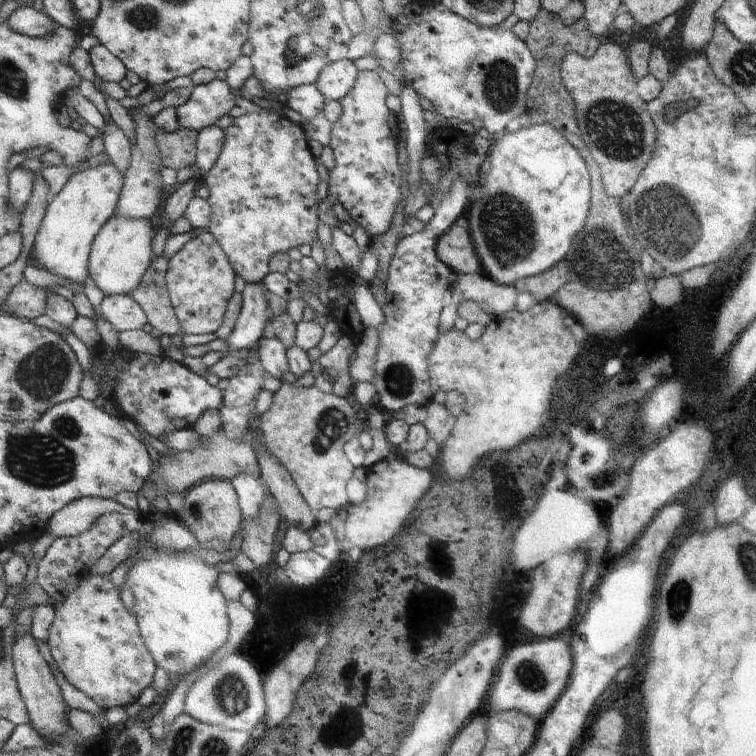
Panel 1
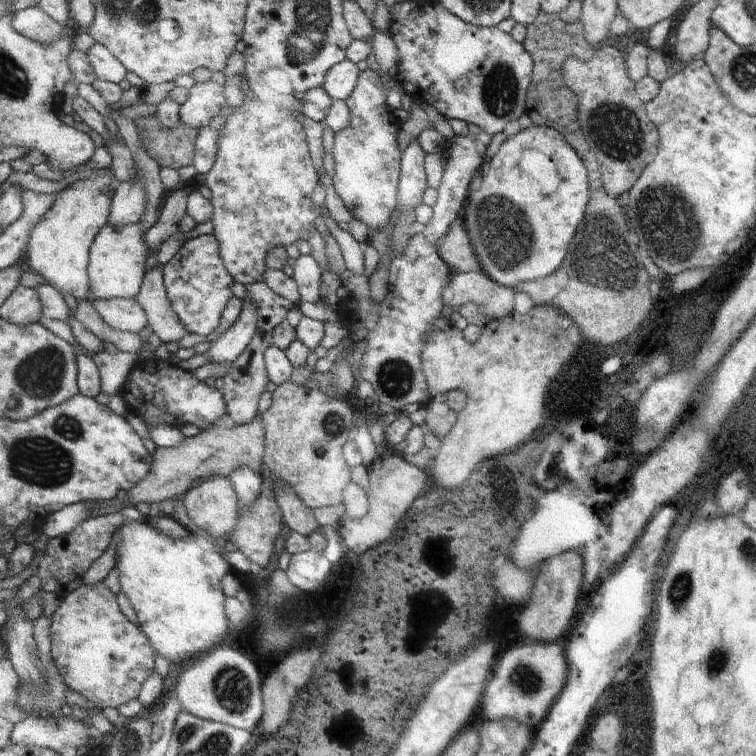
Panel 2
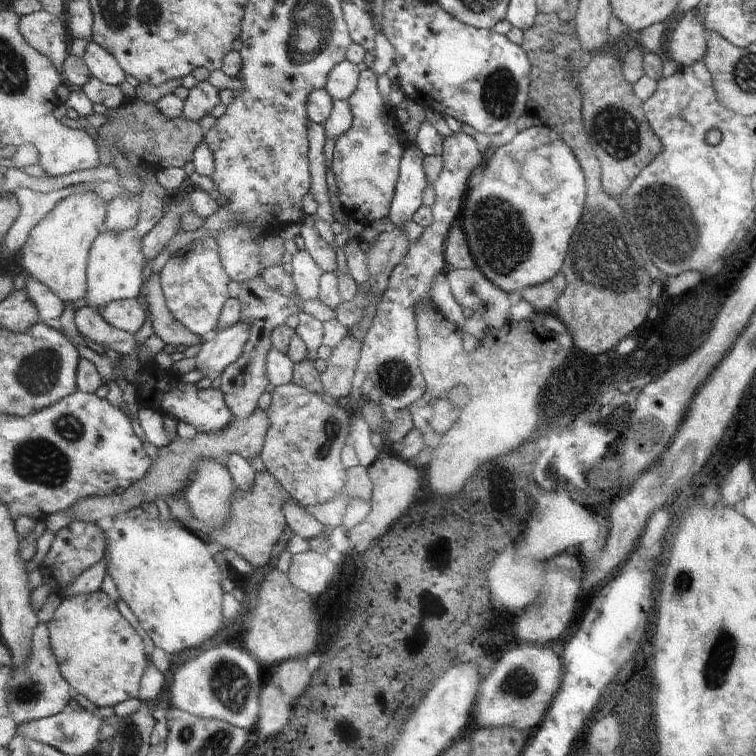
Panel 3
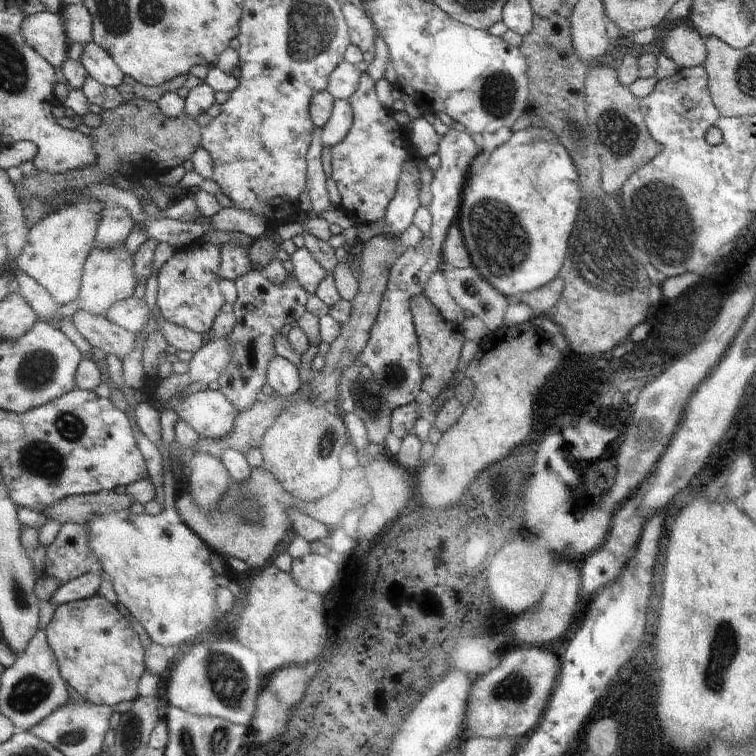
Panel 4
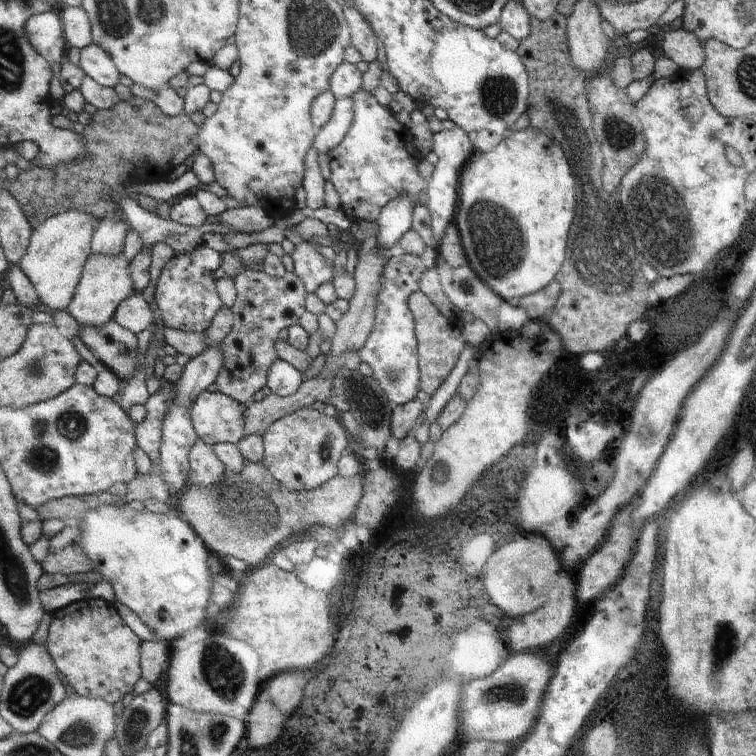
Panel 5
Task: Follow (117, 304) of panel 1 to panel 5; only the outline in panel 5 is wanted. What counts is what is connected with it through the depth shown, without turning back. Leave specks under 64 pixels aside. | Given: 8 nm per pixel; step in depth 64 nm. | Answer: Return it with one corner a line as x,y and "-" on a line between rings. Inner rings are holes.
135,292
129,298
126,298
115,314
114,320
123,328
131,332
143,332
155,322
155,316
151,312
151,306
143,298
141,292

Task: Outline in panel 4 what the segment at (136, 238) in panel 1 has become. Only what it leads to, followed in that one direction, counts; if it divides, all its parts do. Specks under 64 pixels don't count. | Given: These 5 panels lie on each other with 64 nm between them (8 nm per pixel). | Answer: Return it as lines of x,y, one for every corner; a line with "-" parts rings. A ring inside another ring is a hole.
127,242
119,246
95,246
85,265
83,288
77,302
79,310
91,316
107,319
109,310
125,299
137,296
141,291
140,281
135,270
135,254
127,250

